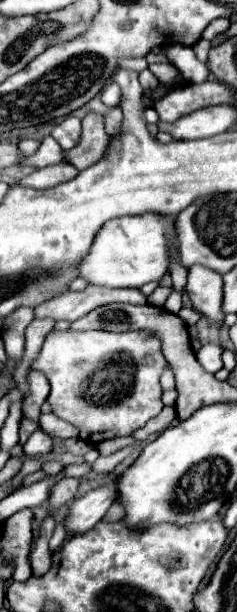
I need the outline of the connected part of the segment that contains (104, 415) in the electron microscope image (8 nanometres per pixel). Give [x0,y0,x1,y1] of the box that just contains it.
[34,329,164,445]

